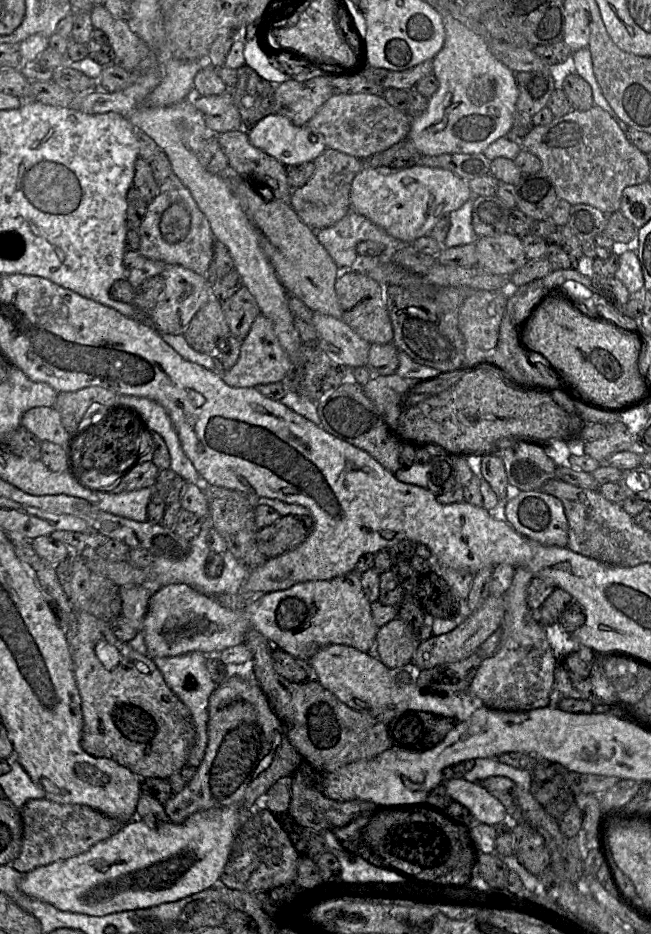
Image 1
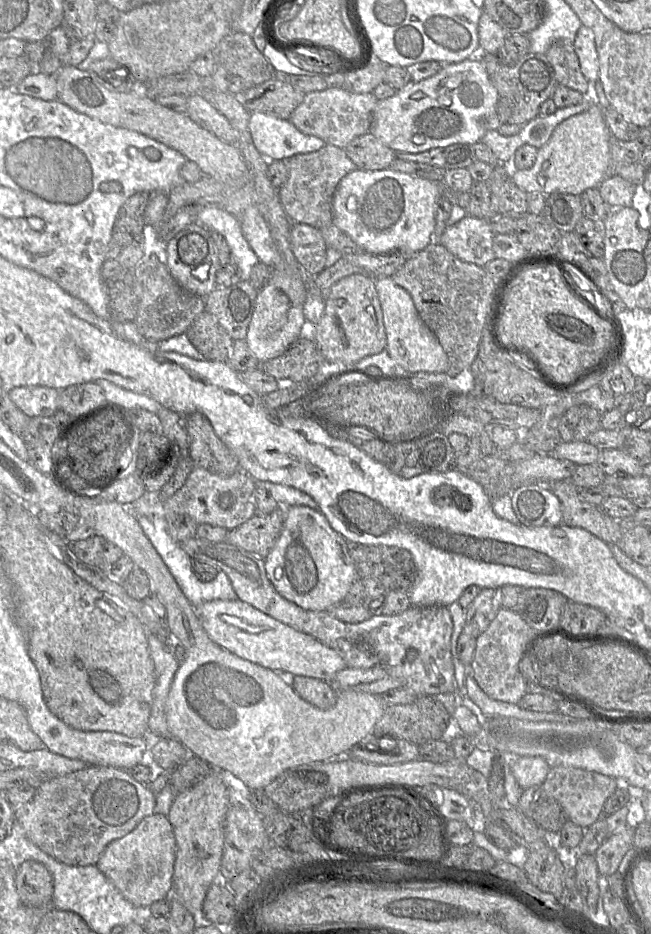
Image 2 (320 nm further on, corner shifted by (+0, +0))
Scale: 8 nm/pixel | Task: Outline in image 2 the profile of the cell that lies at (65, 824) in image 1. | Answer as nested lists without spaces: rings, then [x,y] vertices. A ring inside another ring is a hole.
[[[87,766],[86,768],[78,770],[71,774],[51,777],[47,779],[39,787],[37,787],[36,793],[30,801],[21,806],[18,806],[15,809],[15,819],[23,827],[27,838],[33,844],[35,844],[40,850],[42,850],[49,856],[67,865],[88,866],[88,865],[96,865],[102,852],[110,843],[126,836],[132,830],[134,830],[134,828],[138,825],[138,823],[141,820],[154,814],[155,805],[156,805],[155,794],[151,792],[148,788],[146,788],[144,785],[133,779],[128,773],[128,770],[108,766]]]

